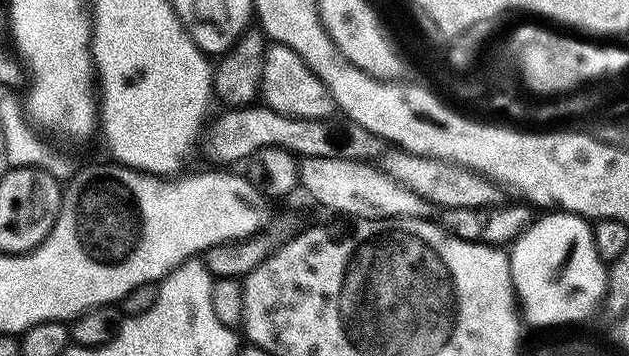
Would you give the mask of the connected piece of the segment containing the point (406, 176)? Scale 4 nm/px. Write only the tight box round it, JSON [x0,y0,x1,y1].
[381,151,505,209]

